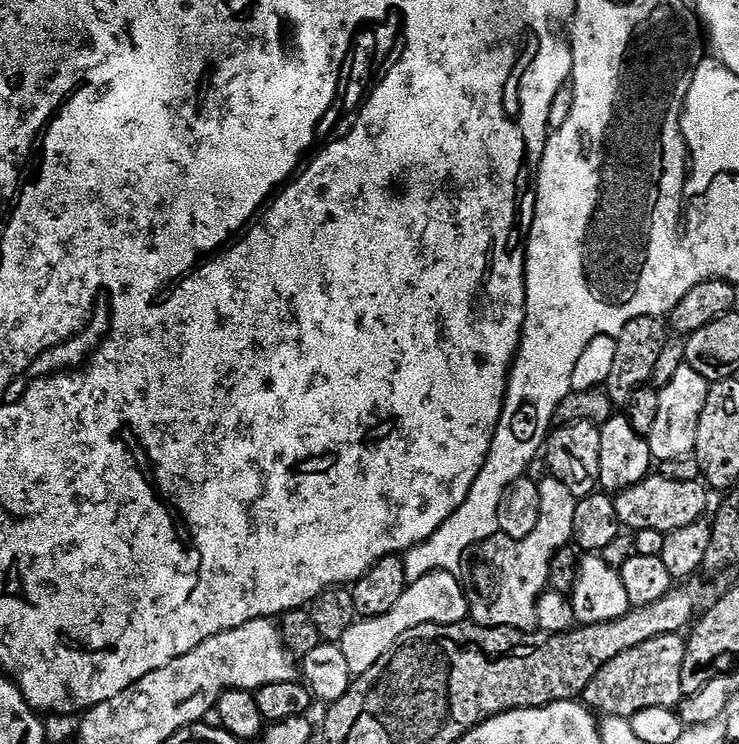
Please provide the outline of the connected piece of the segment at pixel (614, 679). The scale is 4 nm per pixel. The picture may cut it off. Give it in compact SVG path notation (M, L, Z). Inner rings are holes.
M666 634L618 654L586 686L582 700L589 709L604 716L622 716L631 718L638 710L651 708L675 709L685 694L682 690L682 662L686 640L680 634ZM597 708L597 709L596 709ZM600 711L600 712L599 712Z

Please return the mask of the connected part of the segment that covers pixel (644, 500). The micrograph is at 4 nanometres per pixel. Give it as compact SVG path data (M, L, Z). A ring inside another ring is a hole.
M650 474L642 482L638 482L638 486L630 486L615 493L614 499L618 518L625 529L633 533L658 530L667 534L674 530L682 530L682 526L690 526L690 522L705 519L708 495L709 489L700 480L672 481L659 474Z

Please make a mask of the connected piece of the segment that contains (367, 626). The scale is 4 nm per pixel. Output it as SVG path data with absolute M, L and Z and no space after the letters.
M431 572L426 574L426 578L418 578L418 582L409 584L390 614L382 614L369 620L357 619L338 641L353 677L361 676L366 670L373 668L396 645L398 638L402 638L406 630L414 630L414 626L465 623L470 616L470 596L464 593L460 578L455 572Z

